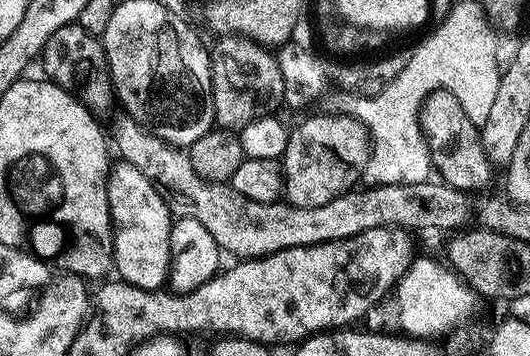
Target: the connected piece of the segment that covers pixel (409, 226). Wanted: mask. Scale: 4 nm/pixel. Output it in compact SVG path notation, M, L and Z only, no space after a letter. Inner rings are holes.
M122 118L122 120L117 124L117 144L115 140L115 148L116 151L117 148L121 151L120 159L124 161L124 163L130 164L131 166L135 166L139 169L142 174L145 175L151 183L153 183L155 190L159 190L159 194L163 198L163 202L169 206L170 213L172 213L174 217L186 216L187 218L195 218L199 222L203 222L203 226L206 230L208 230L208 232L210 232L211 238L215 238L216 244L221 248L221 250L228 255L229 253L233 254L233 257L235 258L257 259L260 256L267 256L271 253L278 252L281 249L290 249L291 246L317 245L327 241L342 240L343 238L353 237L355 234L362 233L365 229L402 227L413 232L416 232L415 230L429 230L431 228L435 230L449 230L461 225L463 219L465 219L469 214L469 206L466 198L468 195L464 193L462 189L453 188L449 184L437 180L434 180L435 182L424 182L424 180L418 180L414 184L388 184L387 186L381 187L372 185L369 186L369 189L367 190L359 190L360 188L355 188L340 195L339 197L334 198L331 202L327 202L327 204L317 207L295 207L295 205L290 204L285 200L280 200L275 203L254 202L251 198L246 198L243 194L239 194L238 191L235 191L230 183L211 184L199 178L191 166L188 151L182 150L174 145L168 144L167 142L163 142L163 138L155 138L151 133L145 131L145 127L143 127L139 122L135 122L134 120L128 118Z

